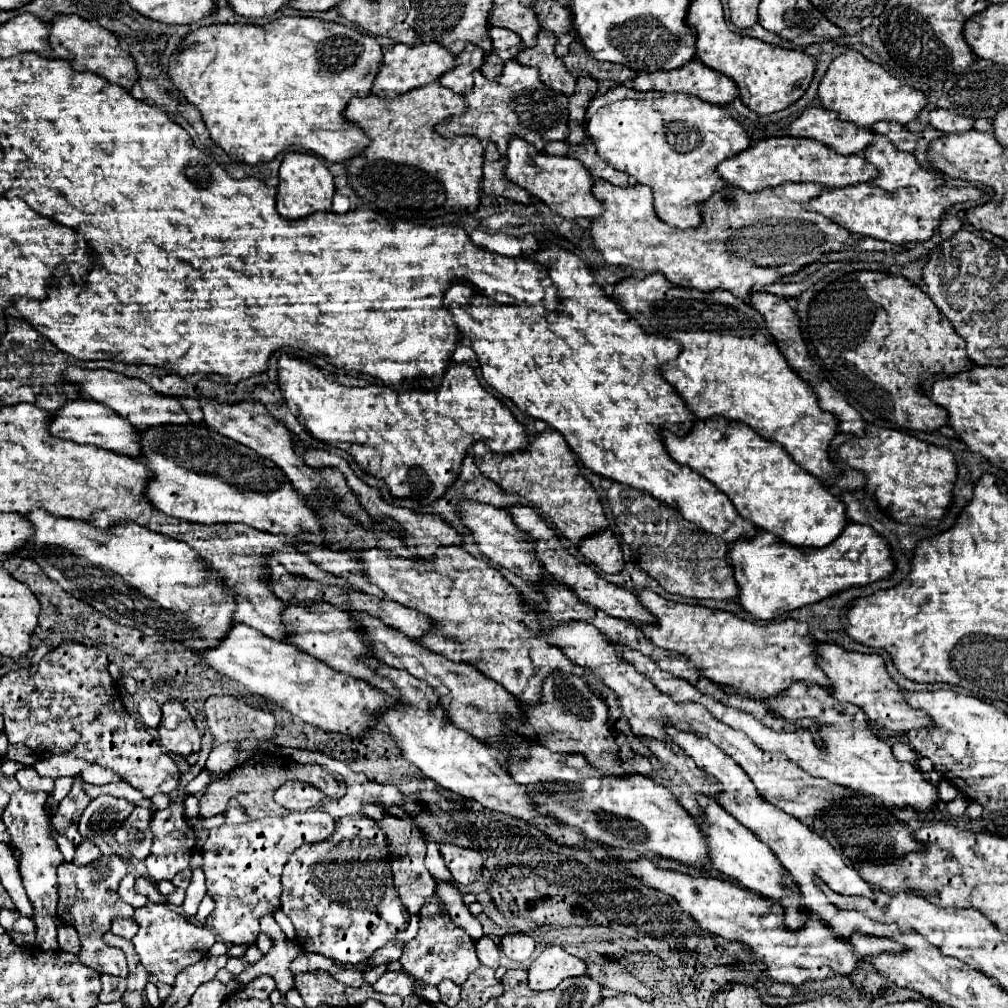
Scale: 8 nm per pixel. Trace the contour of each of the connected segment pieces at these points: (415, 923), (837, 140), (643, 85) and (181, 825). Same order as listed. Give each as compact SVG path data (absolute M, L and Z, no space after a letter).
M413 915L409 927L407 927L403 933L399 933L399 935L393 939L393 943L395 943L395 945L405 945L405 943L409 943L409 941L417 935L417 929L419 929L419 919L417 919L417 915Z
M809 107L803 111L803 115L789 125L787 133L793 137L821 141L841 155L861 153L861 149L865 149L865 145L875 139L875 133L871 129L839 121L837 113L823 107Z
M693 59L691 63L683 65L681 69L675 71L655 71L655 73L639 73L633 79L633 89L635 91L663 91L663 93L687 93L695 95L701 101L707 101L711 105L729 105L733 99L737 99L737 85L733 79L729 79L723 73L717 73L709 67L705 67L699 59Z
M173 801L167 809L157 811L153 815L153 821L151 821L151 833L153 833L153 847L151 847L149 857L145 859L149 877L155 883L171 881L179 871L189 867L189 857L191 857L191 851L195 847L195 833L193 833L193 829L189 827L189 823L185 819L183 803Z

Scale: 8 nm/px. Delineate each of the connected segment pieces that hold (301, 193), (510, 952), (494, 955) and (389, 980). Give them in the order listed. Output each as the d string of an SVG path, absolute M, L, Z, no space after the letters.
M287 153L279 169L277 187L277 211L285 219L301 219L317 211L331 211L331 201L335 193L333 175L329 169L311 153Z
M511 931L511 933L507 933L501 939L501 947L503 947L503 953L509 959L513 959L513 961L525 961L525 959L529 959L533 955L535 941L533 941L533 937L525 935L525 933Z
M481 937L475 947L477 947L477 957L483 965L487 965L491 969L499 967L499 947L493 943L493 939Z
M387 971L375 985L373 989L385 995L413 995L413 983L415 979L403 971Z

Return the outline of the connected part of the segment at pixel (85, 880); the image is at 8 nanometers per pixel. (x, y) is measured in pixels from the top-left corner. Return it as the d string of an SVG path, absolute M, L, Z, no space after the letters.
M101 855L101 859L117 859L117 865L107 867L109 875L107 879L101 881L93 881L93 867L77 867L73 863L63 863L59 867L59 919L73 925L79 931L79 939L81 939L81 953L79 959L87 965L93 967L99 973L109 973L109 975L119 975L119 977L127 977L129 969L127 969L127 961L125 961L125 953L121 953L121 949L113 949L107 947L103 943L103 935L111 929L111 919L113 917L131 917L133 915L133 907L123 903L117 895L117 887L121 883L121 879L127 875L127 865L125 861L117 855Z

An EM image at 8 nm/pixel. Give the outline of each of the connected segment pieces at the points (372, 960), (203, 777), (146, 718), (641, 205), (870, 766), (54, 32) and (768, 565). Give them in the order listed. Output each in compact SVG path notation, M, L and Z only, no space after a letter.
M387 943L385 947L381 947L381 949L377 949L377 953L373 953L369 959L367 959L367 963L365 963L365 967L375 967L375 965L387 965L387 963L393 963L393 961L397 961L399 957L401 957L401 949L403 947L393 947L393 943Z
M203 769L203 771L201 771L201 773L191 781L191 783L187 783L187 787L185 787L185 789L187 789L187 793L197 795L197 793L201 793L201 791L211 783L211 779L213 779L213 777L211 777L211 773L209 773L207 769Z
M141 699L137 703L137 711L143 719L143 723L151 729L155 729L159 725L159 719L161 719L161 707L153 701L153 699Z
M597 179L593 195L605 205L605 215L593 219L591 239L609 265L639 273L663 273L671 283L681 287L705 293L725 289L747 299L753 291L819 261L821 255L855 245L857 237L847 229L803 207L805 201L825 191L829 191L825 185L813 183L785 183L757 193L745 193L733 187L731 201L713 195L705 203L701 227L677 229L657 217L653 193L647 185L615 187Z
M615 645L615 651L621 657L625 657L637 671L651 677L653 683L661 691L669 693L675 701L695 701L695 703L705 705L719 721L723 721L725 725L729 725L733 729L743 731L761 749L765 749L767 753L785 753L793 763L797 763L803 771L807 771L813 777L823 777L823 779L829 779L833 783L839 783L839 785L857 789L861 793L873 795L889 807L907 807L907 805L911 805L915 811L927 815L927 813L931 813L931 807L935 805L937 789L929 781L925 781L921 777L921 773L911 763L901 763L901 761L895 759L895 755L891 751L891 745L887 745L883 739L873 735L873 731L869 729L865 713L861 713L861 709L857 709L857 705L853 705L853 703L837 701L825 689L821 689L817 685L793 683L791 689L787 689L781 697L773 697L773 699L763 701L763 703L775 715L781 715L787 721L797 721L797 719L803 719L803 717L811 717L811 719L823 723L823 727L821 727L823 749L815 747L815 743L811 739L811 733L805 731L805 729L795 731L795 733L775 733L769 727L765 727L759 719L755 719L753 715L749 715L745 711L739 711L739 709L733 709L733 707L727 707L723 703L715 701L713 697L703 695L689 681L673 677L669 671L661 671L655 661L641 655L639 651L631 651L631 649L621 647L621 645Z
M61 15L61 17L53 19L53 23L51 23L51 47L57 53L55 57L75 61L75 67L73 67L75 71L97 73L97 75L105 77L109 83L121 85L127 91L131 91L131 87L139 79L133 57L121 49L117 37L111 31L101 29L99 25L93 25L93 23L77 17L77 15Z
M849 523L845 531L823 549L793 549L779 537L759 531L753 539L731 543L729 559L741 589L737 603L755 619L771 621L787 611L823 601L829 593L839 593L853 585L869 585L887 579L895 571L889 543L869 525Z

